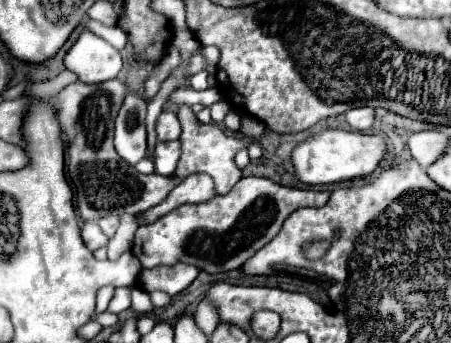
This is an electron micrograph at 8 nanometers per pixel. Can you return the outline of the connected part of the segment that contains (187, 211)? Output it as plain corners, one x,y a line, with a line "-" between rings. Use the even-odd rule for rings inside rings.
242,178
226,196
210,198
200,204
184,204
164,214
154,224
136,230
132,254
144,268
160,264
186,262
204,272
228,272
240,268
262,246
266,246
280,230
282,222
302,206
324,206
332,192
300,190
280,186
268,178

